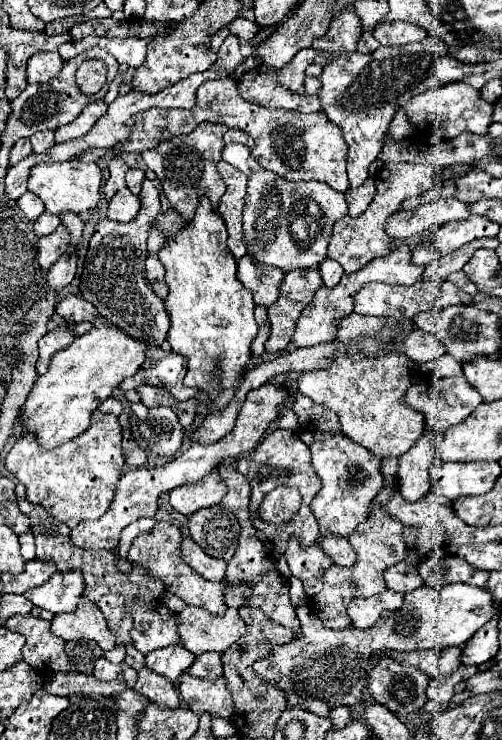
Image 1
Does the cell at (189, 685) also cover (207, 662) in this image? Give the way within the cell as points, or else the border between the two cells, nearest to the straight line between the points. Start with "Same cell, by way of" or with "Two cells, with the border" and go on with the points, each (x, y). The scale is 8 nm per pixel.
Two cells, with the border (187, 672), (190, 675), (203, 677), (204, 679), (216, 680), (223, 676)

